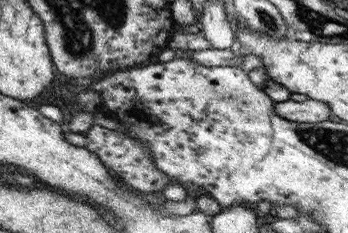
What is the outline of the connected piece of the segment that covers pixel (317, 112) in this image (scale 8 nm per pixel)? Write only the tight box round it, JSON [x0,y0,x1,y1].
[274,99,332,123]

